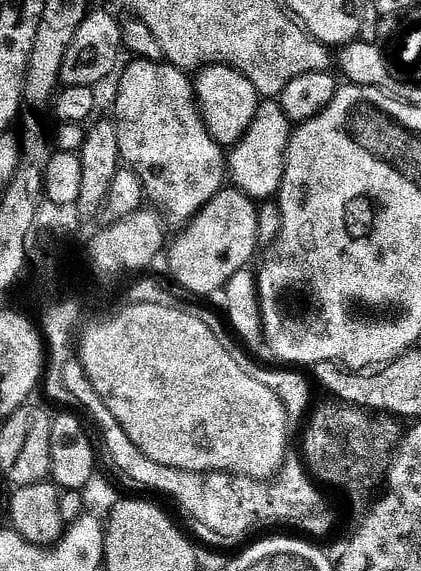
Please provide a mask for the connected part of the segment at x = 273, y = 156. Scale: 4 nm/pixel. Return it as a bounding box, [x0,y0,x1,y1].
[226,98,294,202]

